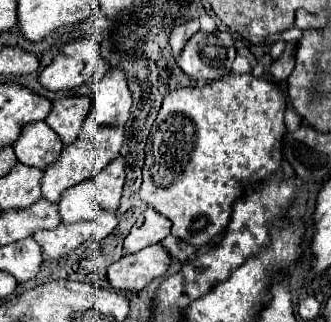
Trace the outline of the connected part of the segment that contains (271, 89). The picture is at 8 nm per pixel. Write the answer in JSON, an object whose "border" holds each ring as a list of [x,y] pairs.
{"border":[[[253,73],[227,75],[203,87],[185,87],[165,95],[159,115],[151,127],[145,165],[141,199],[161,211],[173,227],[171,233],[187,243],[201,247],[215,235],[223,233],[231,219],[231,207],[245,189],[261,179],[267,179],[281,167],[281,139],[285,135],[285,95],[269,77],[255,77]]]}

